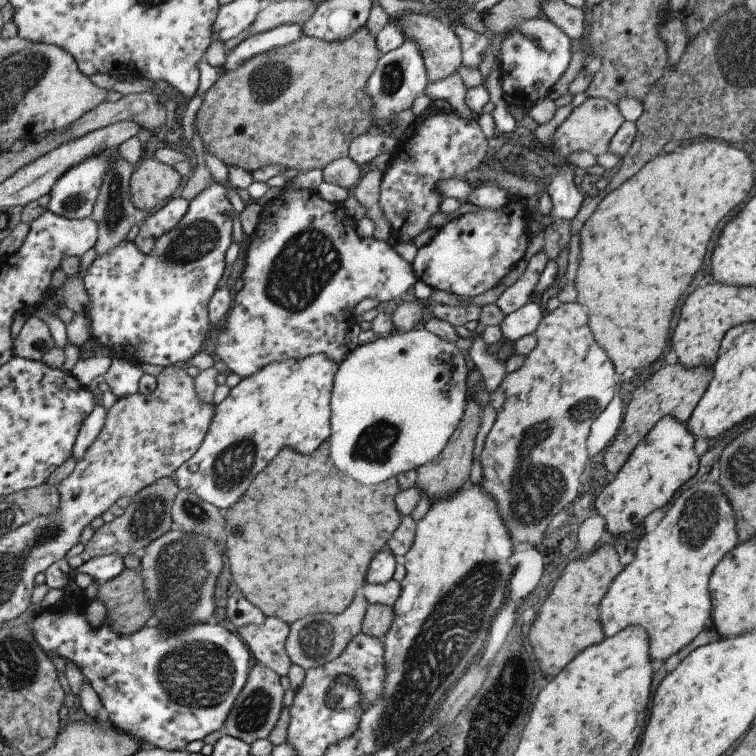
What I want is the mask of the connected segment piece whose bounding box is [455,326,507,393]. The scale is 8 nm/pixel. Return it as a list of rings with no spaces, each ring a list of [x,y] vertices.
[[[464,326],[455,330],[455,334],[460,338],[469,337],[472,346],[465,355],[470,359],[471,366],[475,367],[478,374],[481,375],[487,393],[492,393],[502,379],[506,377],[504,360],[494,354],[486,353],[486,344],[483,342],[481,334],[476,335],[474,331],[468,331]]]

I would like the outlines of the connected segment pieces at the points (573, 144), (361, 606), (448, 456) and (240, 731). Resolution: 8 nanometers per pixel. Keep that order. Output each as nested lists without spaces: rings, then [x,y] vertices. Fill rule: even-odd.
[[[588,98],[581,105],[570,110],[570,113],[565,117],[565,120],[561,124],[559,124],[559,126],[557,127],[557,130],[555,130],[555,132],[553,133],[553,136],[552,136],[553,140],[551,141],[552,146],[549,149],[547,149],[546,147],[543,147],[543,148],[545,150],[547,150],[549,153],[551,151],[557,151],[564,158],[565,162],[566,162],[566,156],[568,154],[571,154],[571,152],[573,152],[573,151],[585,151],[585,152],[589,152],[589,154],[592,154],[595,156],[599,156],[600,154],[605,154],[609,139],[615,134],[615,132],[617,132],[619,125],[623,121],[624,121],[624,118],[621,116],[621,113],[618,111],[618,108],[616,107],[615,103],[609,102],[608,100],[605,100],[605,99],[598,99],[598,98],[589,99]]]
[[[361,590],[355,594],[351,604],[337,616],[333,614],[321,614],[321,616],[307,616],[303,620],[297,620],[288,626],[288,636],[286,637],[284,648],[290,663],[296,664],[304,671],[323,666],[327,662],[337,658],[343,648],[351,642],[353,636],[360,634],[363,616],[368,608]]]
[[[467,397],[462,419],[457,423],[441,452],[433,460],[416,468],[415,484],[420,491],[423,491],[423,494],[427,495],[430,504],[437,501],[438,497],[445,497],[447,493],[453,493],[455,489],[461,489],[462,485],[468,482],[472,462],[473,439],[480,426],[481,412],[482,406],[474,400],[474,397]]]
[[[261,664],[251,666],[249,674],[247,674],[247,682],[241,688],[241,692],[237,694],[231,712],[223,722],[223,734],[237,738],[249,746],[255,740],[267,739],[283,707],[283,693],[284,689],[280,686],[279,677],[275,672],[269,671]]]

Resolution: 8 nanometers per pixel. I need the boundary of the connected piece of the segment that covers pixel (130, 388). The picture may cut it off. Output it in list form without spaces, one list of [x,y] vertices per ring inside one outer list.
[[[111,359],[111,364],[103,376],[105,384],[116,398],[130,396],[137,393],[137,384],[143,372],[132,361]]]

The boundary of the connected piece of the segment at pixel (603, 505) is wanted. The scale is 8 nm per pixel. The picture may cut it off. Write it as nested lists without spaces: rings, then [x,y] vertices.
[[[661,417],[653,428],[636,444],[631,454],[613,477],[612,480],[600,491],[595,500],[595,510],[604,520],[604,528],[609,534],[623,534],[631,532],[643,518],[656,508],[666,508],[665,504],[672,500],[675,490],[697,472],[699,457],[693,452],[694,436],[689,434],[684,424],[673,417]]]

